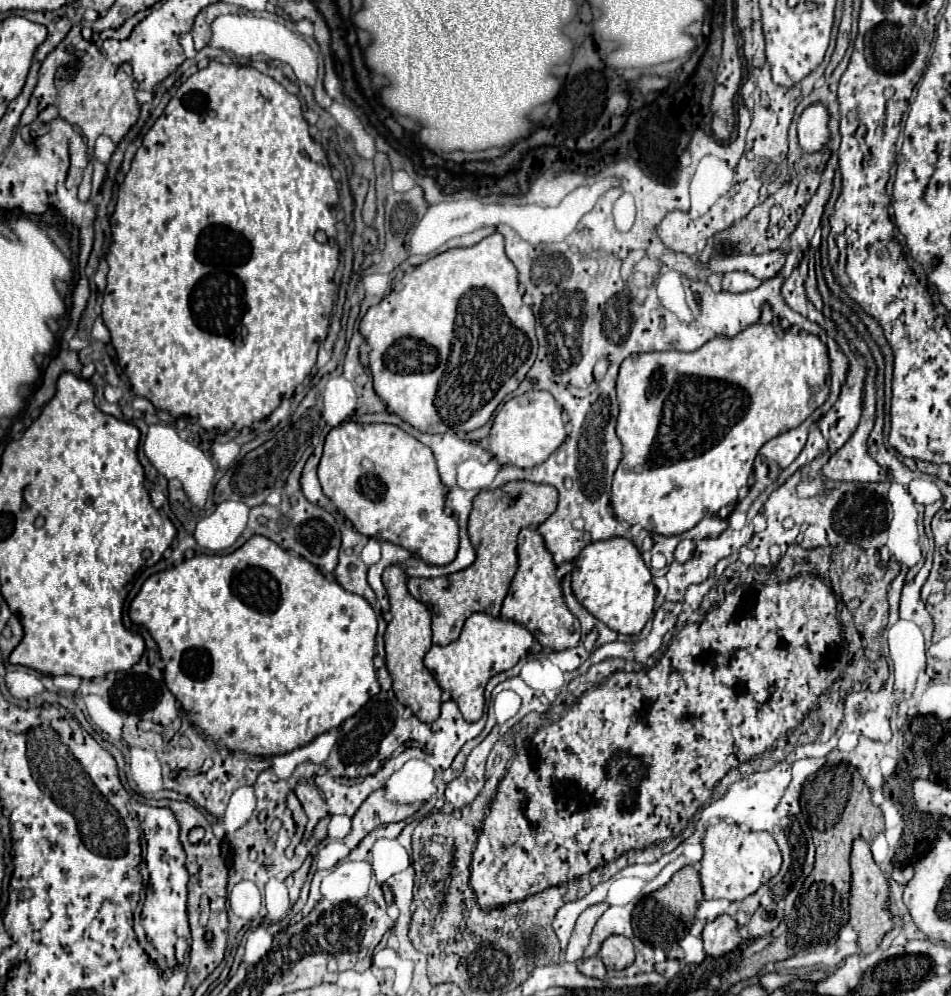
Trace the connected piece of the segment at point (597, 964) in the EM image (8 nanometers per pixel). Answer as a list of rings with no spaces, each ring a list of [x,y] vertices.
[[[597,955],[579,961],[579,971],[581,971],[583,975],[595,977],[595,979],[603,979],[603,977],[605,977],[605,965],[603,965],[603,961],[601,961]]]

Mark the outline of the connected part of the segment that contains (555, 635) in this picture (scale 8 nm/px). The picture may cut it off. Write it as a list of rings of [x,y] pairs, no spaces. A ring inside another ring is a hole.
[[[537,527],[521,529],[517,553],[519,553],[519,569],[517,569],[513,583],[509,587],[509,593],[503,601],[501,617],[525,625],[545,649],[563,651],[569,647],[577,647],[581,635],[579,635],[579,631],[571,633],[571,627],[575,625],[577,617],[569,611],[569,607],[563,599],[561,583],[555,573],[557,567],[553,563],[549,549],[545,547],[545,539]]]

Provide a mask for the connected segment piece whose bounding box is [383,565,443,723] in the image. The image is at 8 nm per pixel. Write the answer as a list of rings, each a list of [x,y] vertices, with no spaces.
[[[389,565],[383,571],[383,583],[389,593],[391,601],[391,615],[393,619],[387,625],[385,631],[385,653],[387,653],[387,669],[389,675],[393,677],[393,691],[397,699],[411,707],[413,713],[425,721],[433,723],[439,717],[439,707],[441,707],[441,687],[435,681],[435,677],[427,671],[423,665],[425,653],[431,649],[431,613],[425,603],[415,599],[407,591],[407,575],[399,565]]]

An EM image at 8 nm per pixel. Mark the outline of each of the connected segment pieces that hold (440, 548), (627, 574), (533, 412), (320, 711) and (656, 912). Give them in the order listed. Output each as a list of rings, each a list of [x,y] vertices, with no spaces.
[[[355,421],[333,427],[325,439],[319,483],[359,533],[401,545],[431,565],[447,565],[455,559],[459,523],[445,513],[447,489],[441,483],[433,451],[401,427]]]
[[[611,537],[605,541],[589,543],[575,559],[573,593],[577,601],[599,621],[623,635],[637,635],[653,615],[657,587],[641,551],[627,537]]]
[[[527,391],[509,399],[497,413],[489,435],[489,451],[499,463],[525,469],[541,465],[551,453],[557,451],[565,437],[563,407],[555,401],[555,397],[549,391]]]
[[[253,535],[243,547],[229,555],[209,555],[201,553],[193,559],[183,561],[181,565],[151,575],[137,597],[131,601],[129,617],[133,623],[149,629],[157,647],[161,651],[161,659],[165,661],[165,683],[169,691],[177,697],[181,707],[191,717],[193,725],[203,729],[209,737],[225,745],[229,751],[245,751],[257,757],[273,757],[281,753],[289,753],[311,743],[317,735],[339,727],[345,719],[353,717],[373,695],[381,691],[377,681],[377,671],[373,665],[375,657],[375,635],[377,635],[377,615],[365,597],[357,593],[345,591],[337,581],[329,581],[313,563],[303,557],[289,555],[283,547],[269,541],[263,535]]]
[[[683,867],[671,877],[671,881],[665,887],[653,891],[651,895],[643,897],[637,903],[633,911],[633,933],[649,945],[669,949],[673,943],[685,937],[701,901],[703,901],[703,891],[699,873],[693,867]]]

